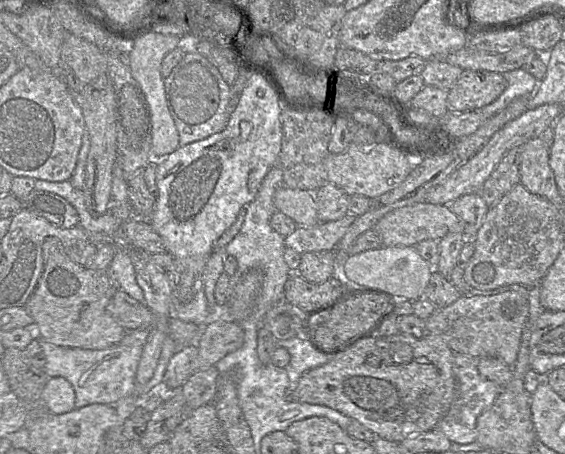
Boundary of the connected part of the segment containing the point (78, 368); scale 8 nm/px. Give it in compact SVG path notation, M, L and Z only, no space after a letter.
M149 330L127 331L115 346L104 350L88 350L60 347L41 340L46 363L44 373L49 377L63 377L71 383L75 391L76 409L91 404L115 405L127 396L138 396L140 402L148 394L157 394L164 386L163 379L171 357L179 344L168 337L161 349L160 358L152 378L145 385L137 385L136 372L146 343Z

